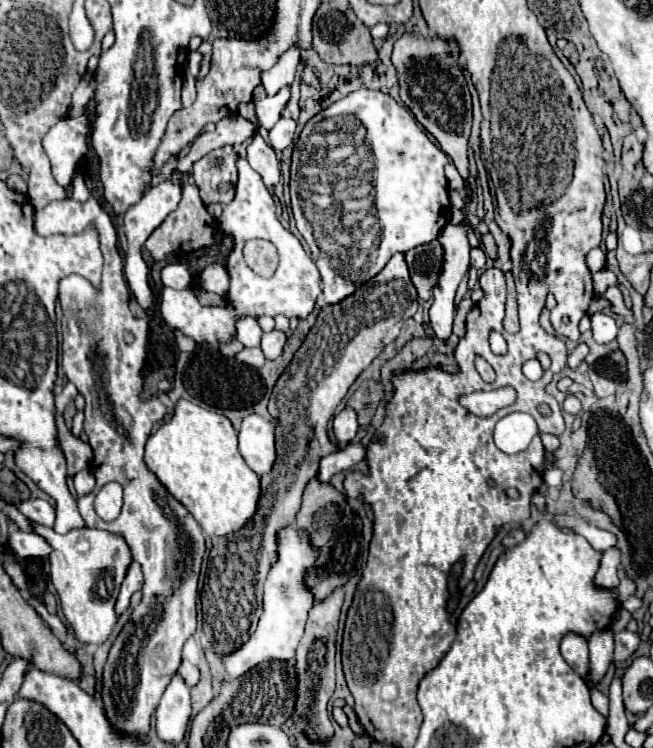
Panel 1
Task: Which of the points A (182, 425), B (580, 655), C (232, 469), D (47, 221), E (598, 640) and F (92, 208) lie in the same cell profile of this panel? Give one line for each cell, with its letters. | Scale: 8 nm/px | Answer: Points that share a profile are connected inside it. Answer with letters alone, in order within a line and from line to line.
A C
B
D F
E

